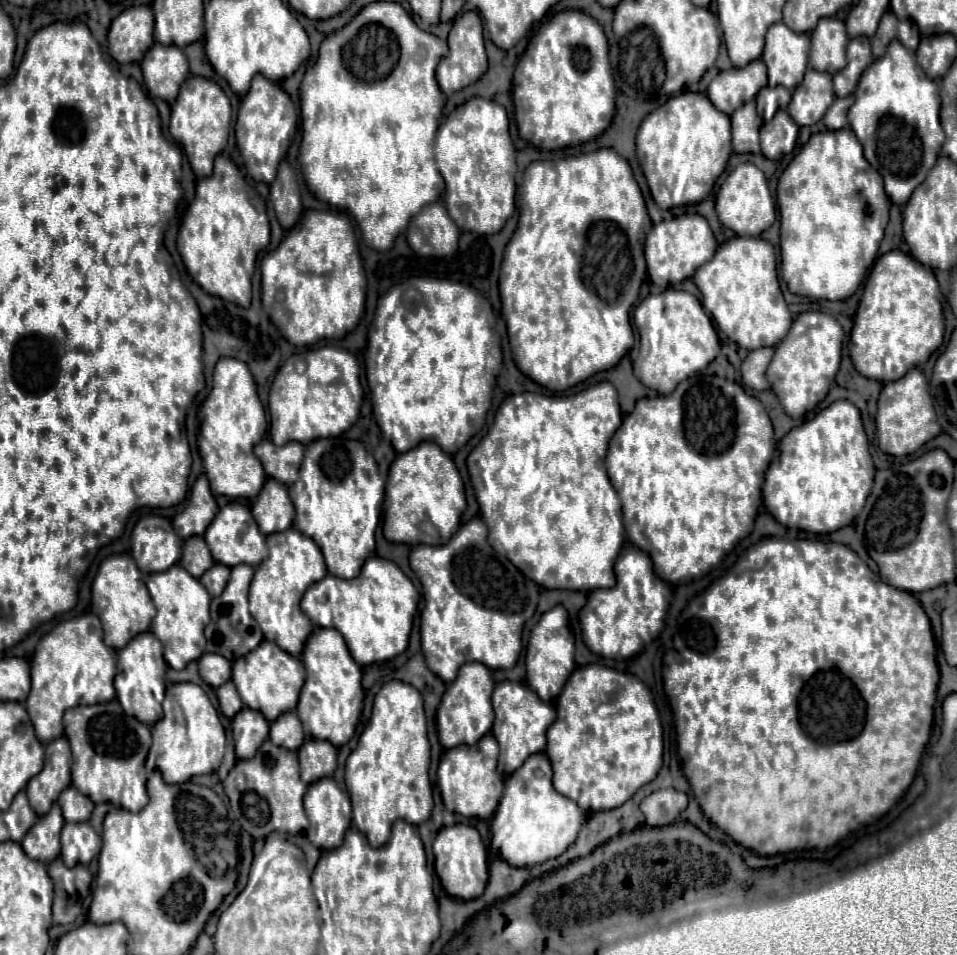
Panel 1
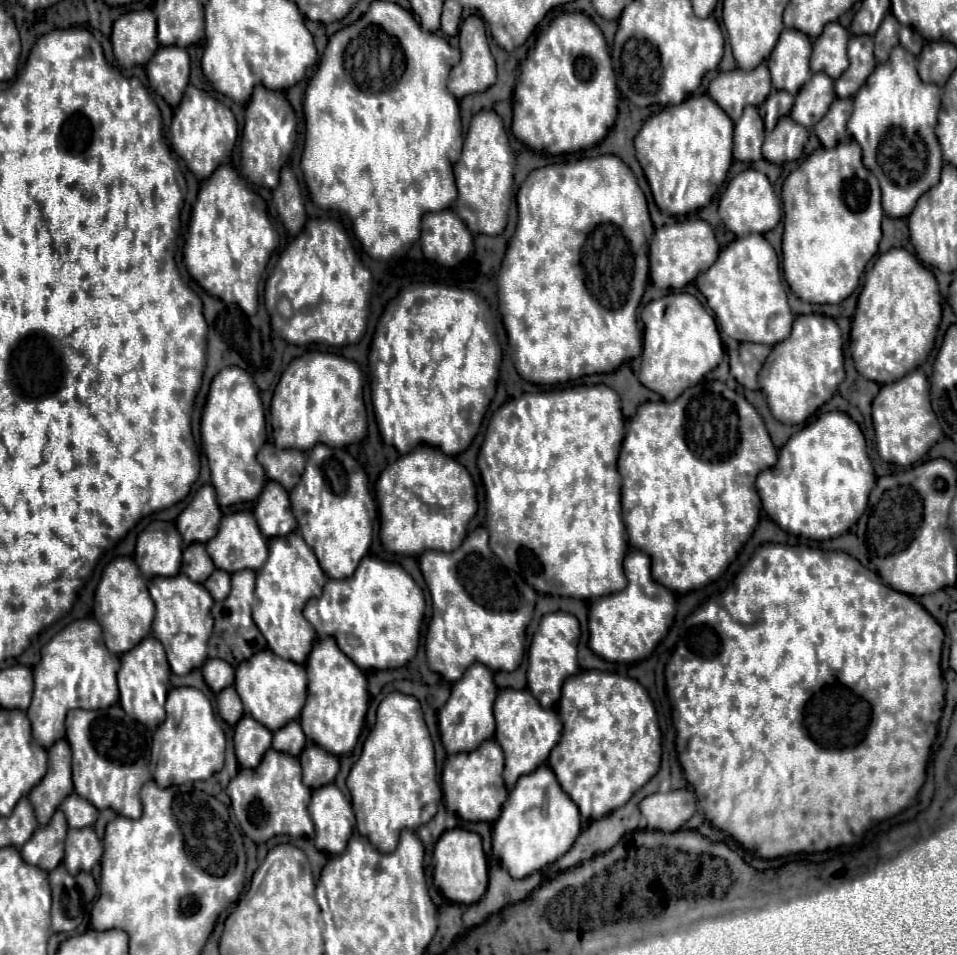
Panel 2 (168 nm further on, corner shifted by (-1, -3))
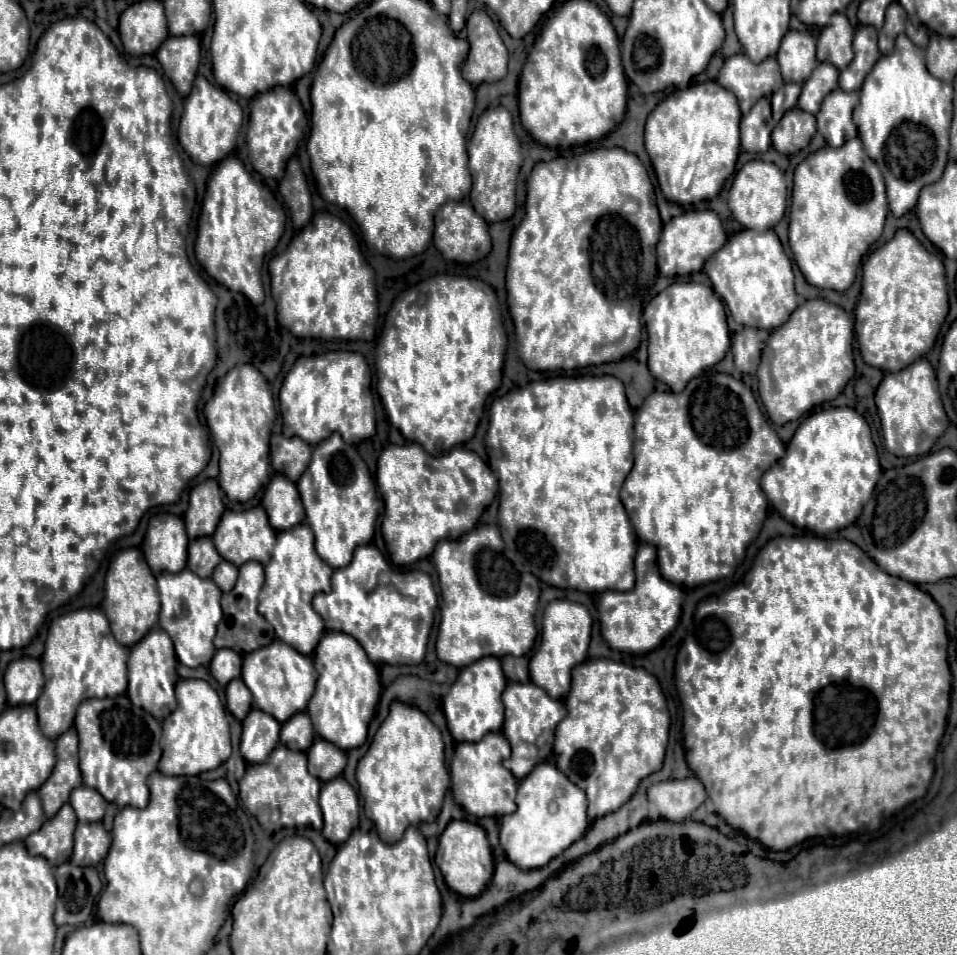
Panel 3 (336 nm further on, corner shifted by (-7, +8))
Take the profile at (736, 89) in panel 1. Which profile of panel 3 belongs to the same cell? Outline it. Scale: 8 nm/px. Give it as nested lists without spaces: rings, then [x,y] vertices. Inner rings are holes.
[[[745,54],[727,58],[719,70],[717,82],[737,96],[743,114],[747,114],[759,98],[771,96],[783,86],[781,70],[775,58],[755,64]]]

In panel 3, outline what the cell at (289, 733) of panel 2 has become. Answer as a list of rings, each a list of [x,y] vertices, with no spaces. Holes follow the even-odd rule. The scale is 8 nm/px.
[[[299,712],[293,720],[287,720],[281,726],[281,742],[293,750],[305,752],[313,742],[313,726],[307,712]]]

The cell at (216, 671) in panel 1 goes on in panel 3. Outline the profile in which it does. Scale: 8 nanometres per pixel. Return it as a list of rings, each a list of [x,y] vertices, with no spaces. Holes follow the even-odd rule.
[[[221,648],[215,652],[211,664],[209,664],[211,676],[221,684],[227,686],[229,680],[241,676],[241,656],[229,648]]]

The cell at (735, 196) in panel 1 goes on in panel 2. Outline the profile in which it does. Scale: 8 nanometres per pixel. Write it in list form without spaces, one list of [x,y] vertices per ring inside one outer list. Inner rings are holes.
[[[747,169],[733,177],[719,199],[719,215],[729,231],[735,235],[751,235],[751,233],[767,233],[777,227],[781,221],[781,201],[777,199],[767,175]]]

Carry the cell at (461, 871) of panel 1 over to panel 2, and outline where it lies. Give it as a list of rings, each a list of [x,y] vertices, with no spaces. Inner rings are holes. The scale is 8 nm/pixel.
[[[465,829],[445,831],[434,847],[432,865],[433,883],[447,900],[471,905],[485,895],[489,880],[488,865],[481,837],[477,833]]]

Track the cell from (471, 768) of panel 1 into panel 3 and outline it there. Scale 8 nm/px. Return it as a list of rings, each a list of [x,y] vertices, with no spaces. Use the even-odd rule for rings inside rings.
[[[489,732],[479,742],[463,742],[457,746],[455,758],[451,762],[451,790],[455,802],[469,814],[483,818],[515,812],[517,778],[503,766],[503,760],[509,758],[509,752],[509,742],[501,732]]]

